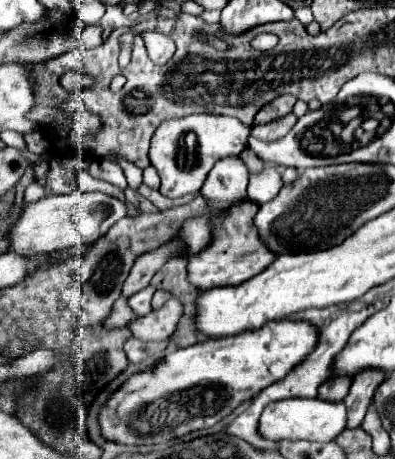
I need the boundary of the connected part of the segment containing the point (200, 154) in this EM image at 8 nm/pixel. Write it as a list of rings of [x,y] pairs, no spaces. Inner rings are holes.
[[[192,114],[162,122],[154,132],[150,146],[150,164],[162,178],[160,192],[166,198],[180,198],[188,192],[198,192],[218,158],[224,158],[226,154],[240,154],[246,148],[248,136],[250,128],[242,126],[236,118],[230,116]]]

